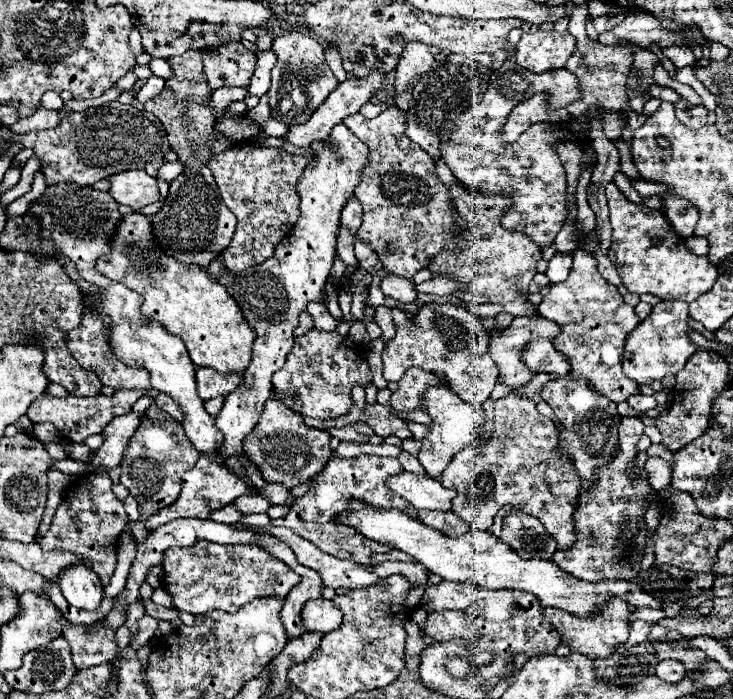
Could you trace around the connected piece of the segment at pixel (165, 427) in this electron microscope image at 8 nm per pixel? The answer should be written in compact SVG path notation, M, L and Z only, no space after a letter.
M142 416L140 428L136 428L132 440L128 442L128 448L124 450L122 476L120 482L128 488L128 492L136 498L140 504L140 518L136 522L128 522L128 530L136 536L138 542L146 540L148 532L144 530L144 522L148 516L158 512L160 508L170 506L182 488L180 476L190 470L200 458L200 452L192 448L192 442L184 434L184 428L174 420L150 420L148 416Z

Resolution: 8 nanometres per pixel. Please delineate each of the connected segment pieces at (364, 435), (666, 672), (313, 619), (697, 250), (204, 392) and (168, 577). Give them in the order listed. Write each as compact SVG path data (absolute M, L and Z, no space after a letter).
M360 422L348 424L344 428L330 428L330 434L340 440L348 440L348 442L376 442L376 444L382 442L382 438L376 436L372 428L368 428L368 424L360 424Z
M662 660L656 666L656 676L666 682L680 682L684 678L684 664L680 660Z
M324 598L310 600L304 606L302 618L304 618L308 632L328 634L330 630L334 630L342 624L342 612L334 606L332 600L324 600Z
M690 236L686 238L686 246L690 252L694 252L696 256L706 256L708 254L708 242L704 238L696 238L696 236Z
M196 368L196 384L198 384L198 396L202 400L210 400L216 396L228 396L238 388L238 384L244 380L240 374L220 374L212 368Z
M198 540L194 546L188 548L170 548L164 558L164 588L172 596L174 604L180 610L186 610L190 614L204 614L210 610L224 610L224 612L236 612L250 600L258 596L288 596L288 592L300 582L300 576L292 572L282 560L276 556L264 552L260 546L250 544L214 544L208 540Z

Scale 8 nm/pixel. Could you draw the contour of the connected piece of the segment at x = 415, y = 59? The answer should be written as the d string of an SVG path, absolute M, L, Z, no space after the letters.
M410 42L404 48L404 54L396 68L396 80L394 80L392 104L396 108L408 110L408 102L410 102L408 94L412 92L416 82L428 72L432 62L434 62L434 56L430 54L430 46L422 42Z

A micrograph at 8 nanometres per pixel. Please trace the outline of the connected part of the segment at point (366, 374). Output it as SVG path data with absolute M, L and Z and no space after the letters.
M312 328L308 334L296 338L292 352L286 356L284 368L272 376L272 396L290 410L318 420L328 420L346 414L352 408L352 386L366 388L372 382L372 372L366 360L368 350L356 344L350 336L334 332L320 332Z

